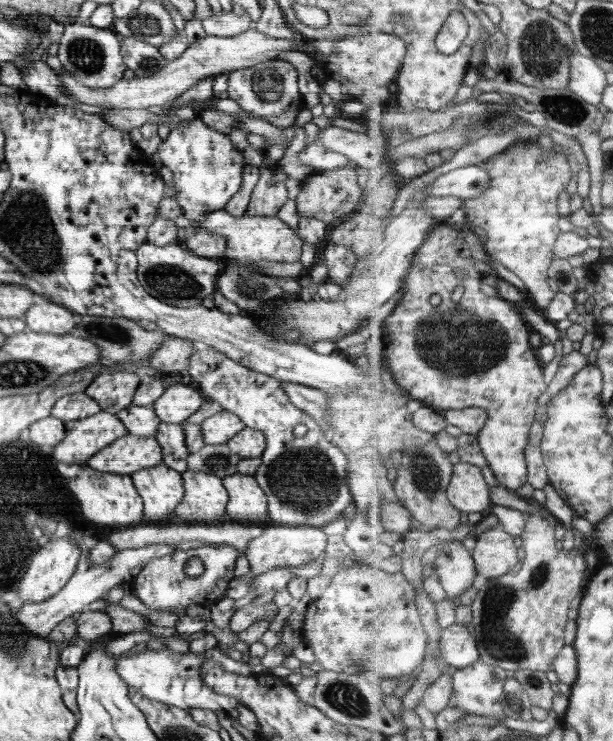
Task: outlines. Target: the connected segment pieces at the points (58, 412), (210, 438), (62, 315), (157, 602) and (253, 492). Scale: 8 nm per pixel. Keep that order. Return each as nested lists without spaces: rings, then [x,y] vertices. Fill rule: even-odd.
[[[78,392],[78,394],[62,396],[60,400],[56,400],[51,415],[67,423],[71,420],[80,420],[95,415],[100,411],[102,411],[102,407],[92,398],[85,393]]]
[[[222,409],[204,420],[201,424],[201,431],[206,445],[224,445],[244,427],[245,424],[240,417]]]
[[[45,299],[35,301],[24,320],[27,330],[52,335],[64,335],[76,327],[72,311]]]
[[[211,545],[192,550],[174,551],[172,554],[155,558],[132,579],[134,592],[147,607],[154,610],[184,610],[189,604],[212,605],[225,597],[227,587],[235,576],[235,564],[238,558],[236,548],[226,545]],[[188,558],[200,558],[204,565],[204,574],[198,578],[188,578],[184,574],[184,565]]]
[[[236,473],[225,476],[223,483],[229,494],[227,514],[232,519],[257,522],[267,518],[268,499],[255,476]]]

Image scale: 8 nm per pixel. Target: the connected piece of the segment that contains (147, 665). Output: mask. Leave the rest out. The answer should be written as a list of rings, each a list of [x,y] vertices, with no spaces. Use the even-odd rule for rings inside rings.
[[[216,647],[209,648],[200,654],[190,650],[186,653],[180,653],[174,652],[172,649],[151,650],[146,648],[138,652],[138,654],[120,655],[115,660],[115,669],[130,688],[134,688],[138,694],[147,696],[150,700],[157,700],[166,705],[184,710],[203,708],[214,712],[216,710],[223,710],[226,713],[236,710],[240,702],[235,696],[226,696],[214,692],[204,682],[201,666],[207,660],[214,660],[226,672],[244,676],[253,674],[248,663],[236,661],[223,654]]]

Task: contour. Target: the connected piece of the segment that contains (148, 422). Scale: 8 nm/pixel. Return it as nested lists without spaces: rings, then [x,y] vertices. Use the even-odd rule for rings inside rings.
[[[130,405],[115,415],[124,423],[130,434],[139,437],[154,437],[161,422],[152,406]]]

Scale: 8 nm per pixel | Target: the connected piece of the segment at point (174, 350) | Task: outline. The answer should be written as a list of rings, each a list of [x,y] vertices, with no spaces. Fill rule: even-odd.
[[[166,334],[167,339],[150,357],[149,365],[158,373],[189,371],[189,356],[195,353],[190,340]]]

